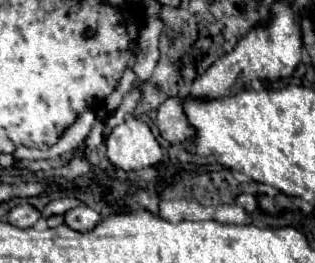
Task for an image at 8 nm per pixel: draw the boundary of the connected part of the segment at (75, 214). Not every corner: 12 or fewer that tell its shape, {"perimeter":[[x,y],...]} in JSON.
{"perimeter":[[77,206],[65,214],[65,224],[87,232],[99,222],[89,206]]}

